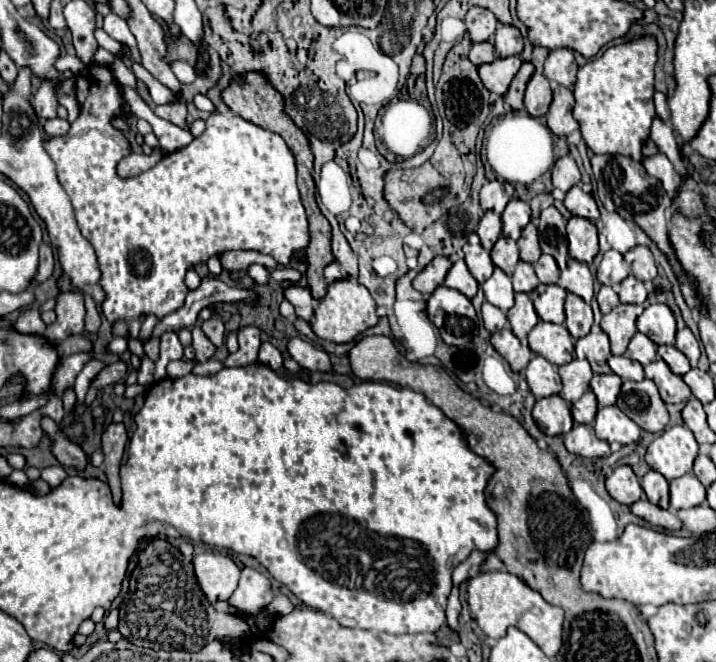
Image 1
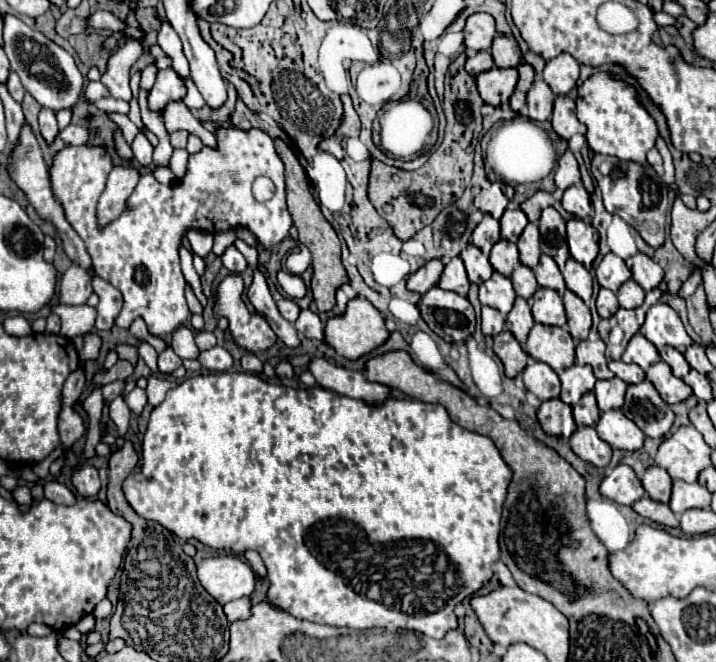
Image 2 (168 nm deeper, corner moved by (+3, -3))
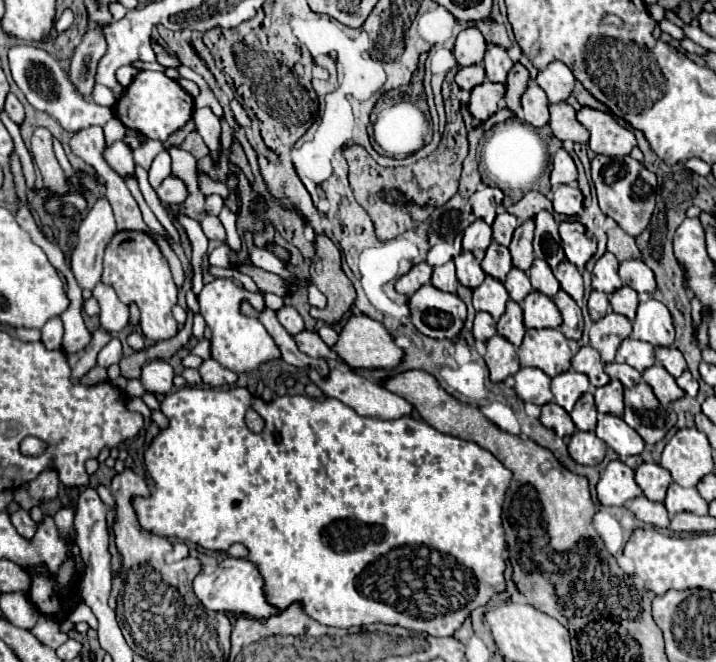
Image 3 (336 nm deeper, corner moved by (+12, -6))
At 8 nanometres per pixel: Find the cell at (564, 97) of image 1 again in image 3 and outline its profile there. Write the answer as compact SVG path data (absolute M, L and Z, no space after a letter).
M566 101L550 105L550 127L560 141L570 139L586 145L590 139L588 129L576 119L576 109L570 107Z

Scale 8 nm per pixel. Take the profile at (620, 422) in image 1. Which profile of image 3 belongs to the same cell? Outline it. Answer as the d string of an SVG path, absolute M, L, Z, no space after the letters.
M598 415L596 435L606 445L610 445L620 457L640 455L644 451L644 439L640 439L640 435L632 431L632 427L628 427L622 417Z

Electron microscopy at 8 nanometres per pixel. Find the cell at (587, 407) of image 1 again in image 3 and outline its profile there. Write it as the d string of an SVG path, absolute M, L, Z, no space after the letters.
M590 387L576 403L574 411L570 413L574 425L580 431L594 431L596 429L596 405L594 405L594 387Z

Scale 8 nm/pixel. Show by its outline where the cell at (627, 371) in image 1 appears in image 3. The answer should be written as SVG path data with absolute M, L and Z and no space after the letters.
M608 363L606 365L606 373L610 375L610 379L618 379L624 387L634 387L636 383L642 381L642 375L634 367L630 367L630 365Z

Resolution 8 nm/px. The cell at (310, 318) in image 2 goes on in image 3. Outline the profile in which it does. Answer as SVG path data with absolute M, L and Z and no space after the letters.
M302 331L298 335L294 335L296 345L302 353L306 353L308 357L320 357L320 359L328 359L330 349L328 345L318 337L318 333L310 333L310 331Z

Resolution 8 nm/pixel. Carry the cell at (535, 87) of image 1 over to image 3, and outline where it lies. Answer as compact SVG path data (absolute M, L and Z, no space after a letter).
M536 81L528 83L528 89L522 95L522 109L524 109L526 123L530 123L534 127L544 127L548 123L548 119L550 119L548 99Z

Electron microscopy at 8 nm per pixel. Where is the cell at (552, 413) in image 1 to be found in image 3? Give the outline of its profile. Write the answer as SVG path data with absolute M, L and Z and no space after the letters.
M546 403L542 407L542 415L540 415L542 425L554 429L558 433L558 437L570 437L574 433L574 423L572 417L556 403Z

